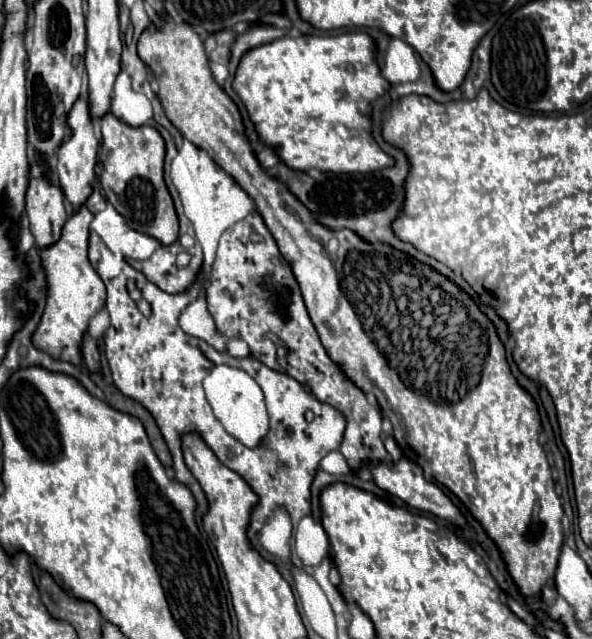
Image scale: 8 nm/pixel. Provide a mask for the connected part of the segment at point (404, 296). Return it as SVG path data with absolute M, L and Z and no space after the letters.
M164 17L164 27L162 29L156 29L156 27L150 27L146 33L142 33L140 41L138 41L138 55L140 59L152 69L154 73L154 79L158 83L158 97L162 101L162 107L166 111L166 117L172 121L172 125L188 139L192 141L196 147L204 149L212 159L214 163L224 169L248 195L250 199L254 201L256 205L256 211L262 215L266 227L270 229L270 233L274 235L284 259L290 263L292 267L292 273L300 285L300 291L302 291L302 297L304 297L304 305L308 309L308 315L322 339L322 343L326 345L330 357L334 357L334 361L338 361L342 365L342 369L346 369L346 375L364 391L364 393L374 393L378 405L382 407L382 411L392 419L394 423L394 437L396 437L396 443L400 445L402 453L406 459L410 461L416 461L422 469L424 469L424 475L446 485L468 509L470 513L482 523L482 527L486 529L486 533L496 541L496 545L500 547L502 551L502 557L508 565L508 571L514 579L514 583L520 587L520 591L532 601L534 595L538 591L542 591L542 587L546 583L552 583L554 581L554 569L558 565L558 553L560 553L560 547L562 547L562 541L564 541L564 535L562 535L562 505L560 505L560 499L556 495L556 489L554 489L554 479L552 479L552 471L550 471L550 465L548 465L548 459L546 459L546 453L542 449L542 445L538 443L538 433L542 431L542 423L540 423L540 413L538 413L538 407L536 407L536 401L532 399L532 395L522 389L516 381L516 377L512 375L510 371L510 365L506 361L506 349L496 333L496 327L492 325L492 321L478 309L476 301L464 293L458 285L454 285L452 281L448 281L444 275L440 275L436 269L430 269L428 265L408 257L406 253L386 245L386 243L368 243L364 241L360 235L356 235L354 231L350 229L340 229L340 231L332 231L328 229L326 225L318 223L316 215L310 213L302 203L300 199L290 193L290 189L280 181L280 179L274 179L266 173L266 169L262 169L260 161L256 159L252 147L250 147L250 139L246 135L246 129L244 129L244 123L242 123L242 115L236 107L236 103L220 89L220 85L214 81L212 77L212 71L208 67L208 55L204 51L204 45L200 41L200 37L190 29L190 25L186 23L174 23L172 17Z

